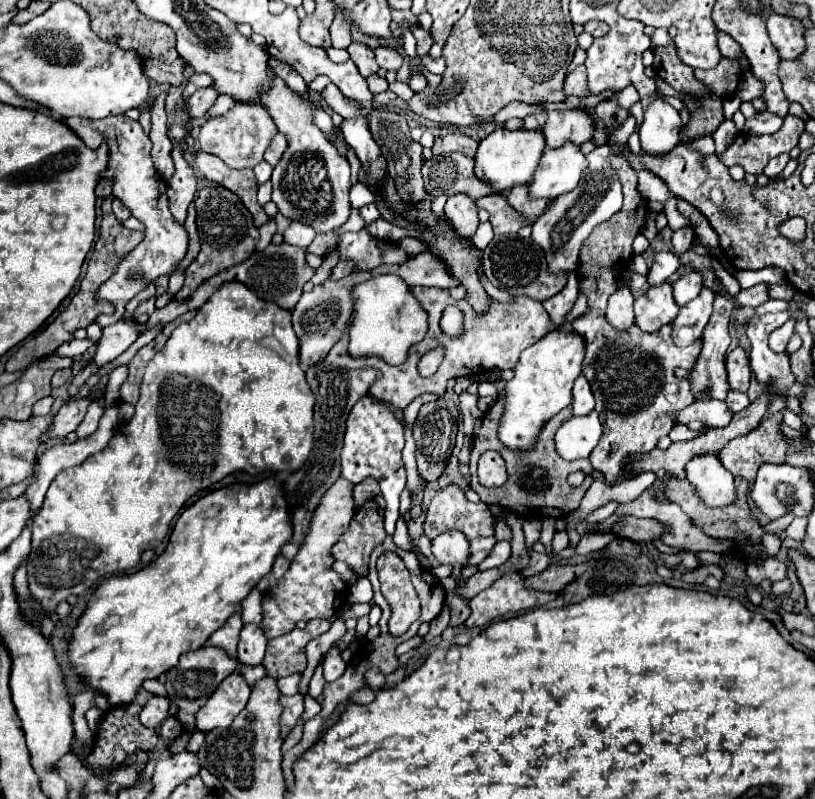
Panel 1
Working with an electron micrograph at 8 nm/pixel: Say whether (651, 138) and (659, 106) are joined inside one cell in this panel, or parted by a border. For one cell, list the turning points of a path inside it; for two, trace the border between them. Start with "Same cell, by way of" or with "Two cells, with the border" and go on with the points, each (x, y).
Same cell, by way of (654, 122)

